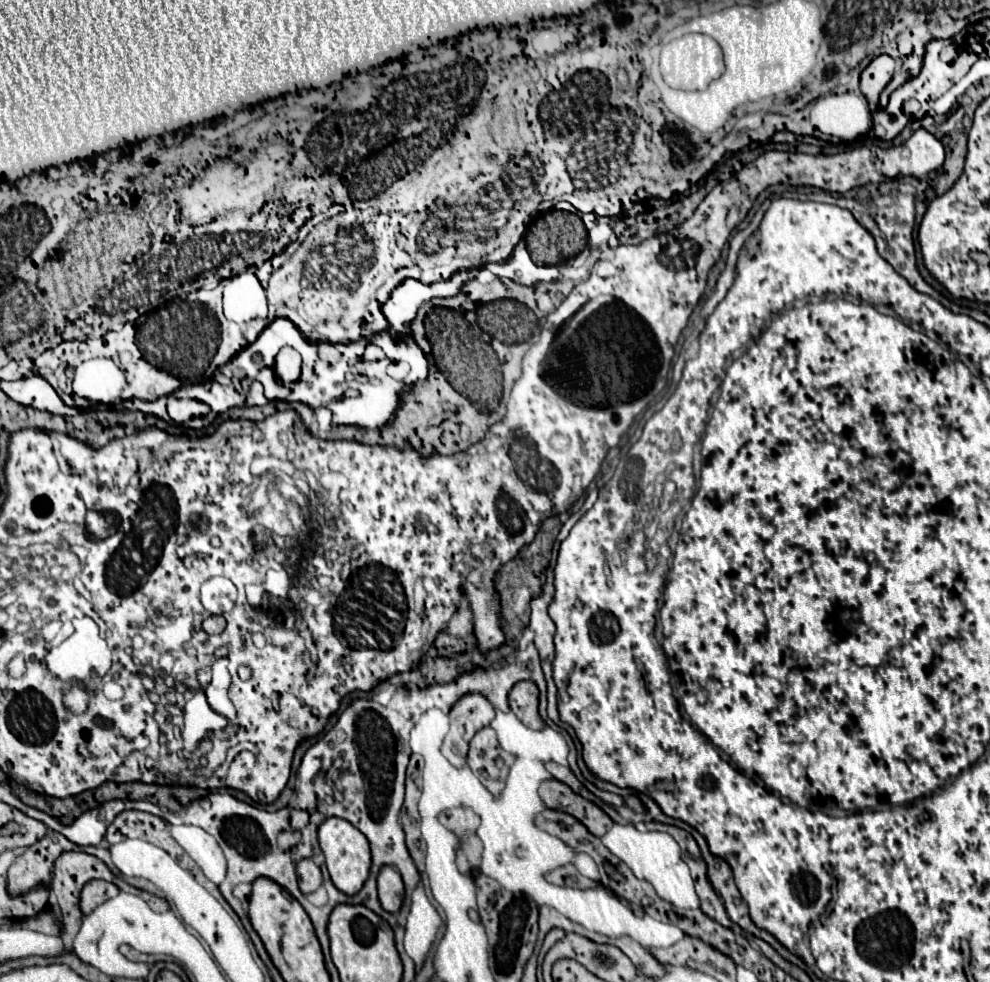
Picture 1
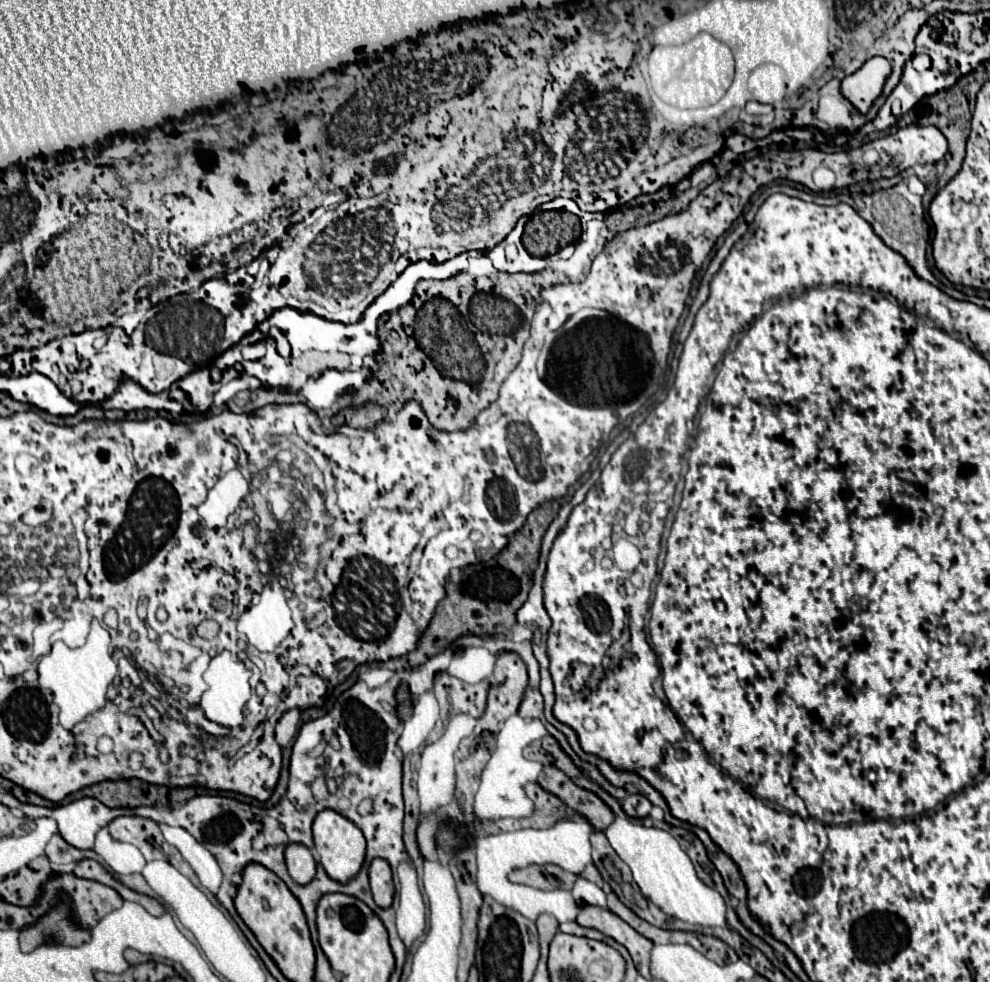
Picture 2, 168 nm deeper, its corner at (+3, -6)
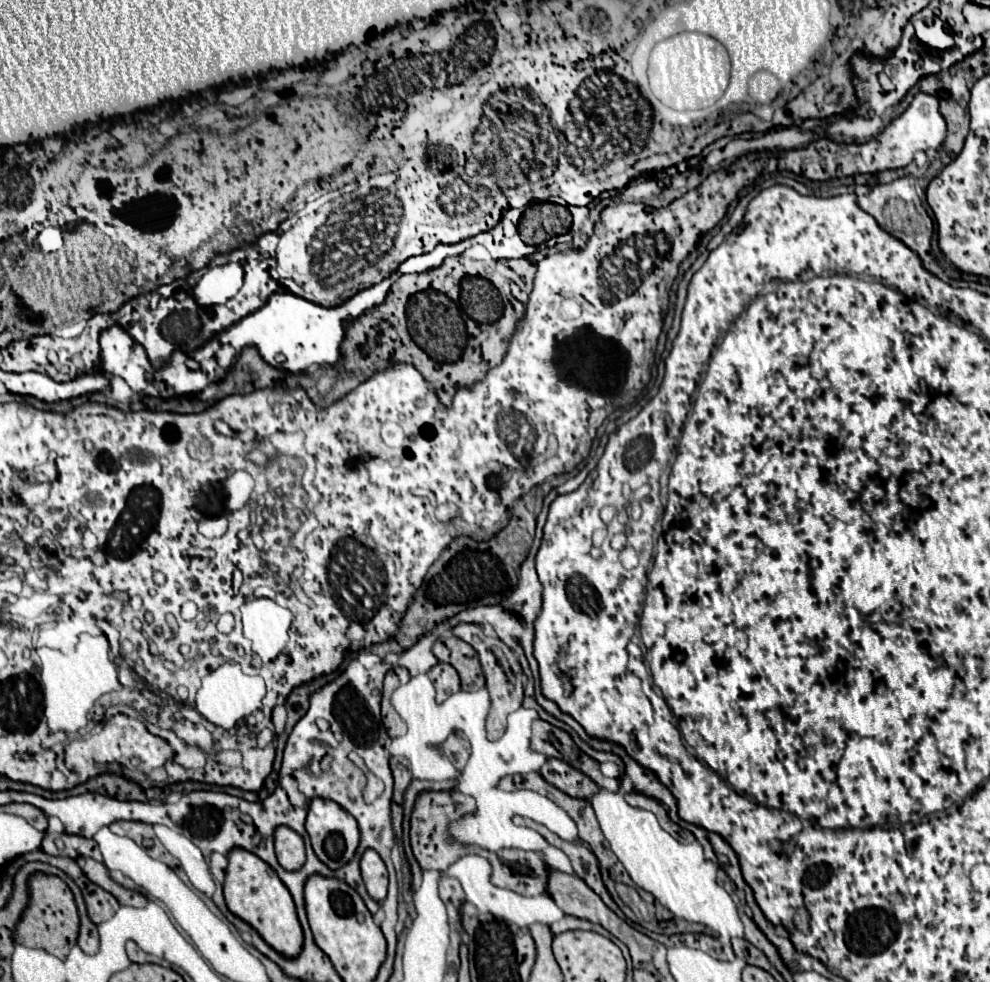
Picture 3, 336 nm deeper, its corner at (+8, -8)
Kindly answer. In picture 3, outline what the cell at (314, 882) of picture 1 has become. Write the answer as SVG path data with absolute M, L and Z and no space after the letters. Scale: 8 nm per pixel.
M276 828L274 834L274 846L278 862L284 870L296 872L304 866L306 854L304 854L304 840L290 828Z

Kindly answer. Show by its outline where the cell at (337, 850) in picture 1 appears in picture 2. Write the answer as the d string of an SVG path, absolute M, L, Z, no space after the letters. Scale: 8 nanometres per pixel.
M321 810L313 820L313 838L319 862L333 880L349 882L359 872L365 858L365 838L351 820L347 820L335 810Z

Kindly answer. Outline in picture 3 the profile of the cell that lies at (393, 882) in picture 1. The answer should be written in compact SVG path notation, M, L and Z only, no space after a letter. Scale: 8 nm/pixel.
M366 850L360 862L360 870L370 898L376 902L382 902L386 898L386 888L388 888L388 870L382 858L378 856L378 852Z

